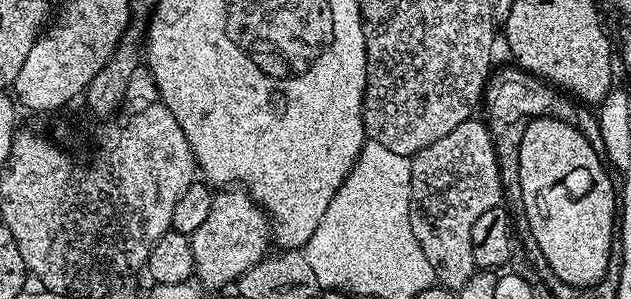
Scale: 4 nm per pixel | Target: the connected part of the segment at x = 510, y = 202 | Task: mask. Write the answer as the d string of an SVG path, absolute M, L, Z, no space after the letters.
M510 65L504 71L496 70L487 81L487 90L483 93L482 106L487 107L485 122L491 131L491 139L495 143L495 156L499 166L499 176L503 186L503 199L508 212L522 212L521 202L521 177L519 176L519 150L521 149L521 137L527 124L533 119L549 117L557 121L565 121L573 125L583 136L589 145L593 145L593 153L597 157L606 160L605 141L601 141L601 129L596 112L590 106L580 105L572 96L556 89L550 83L545 83L535 75Z

